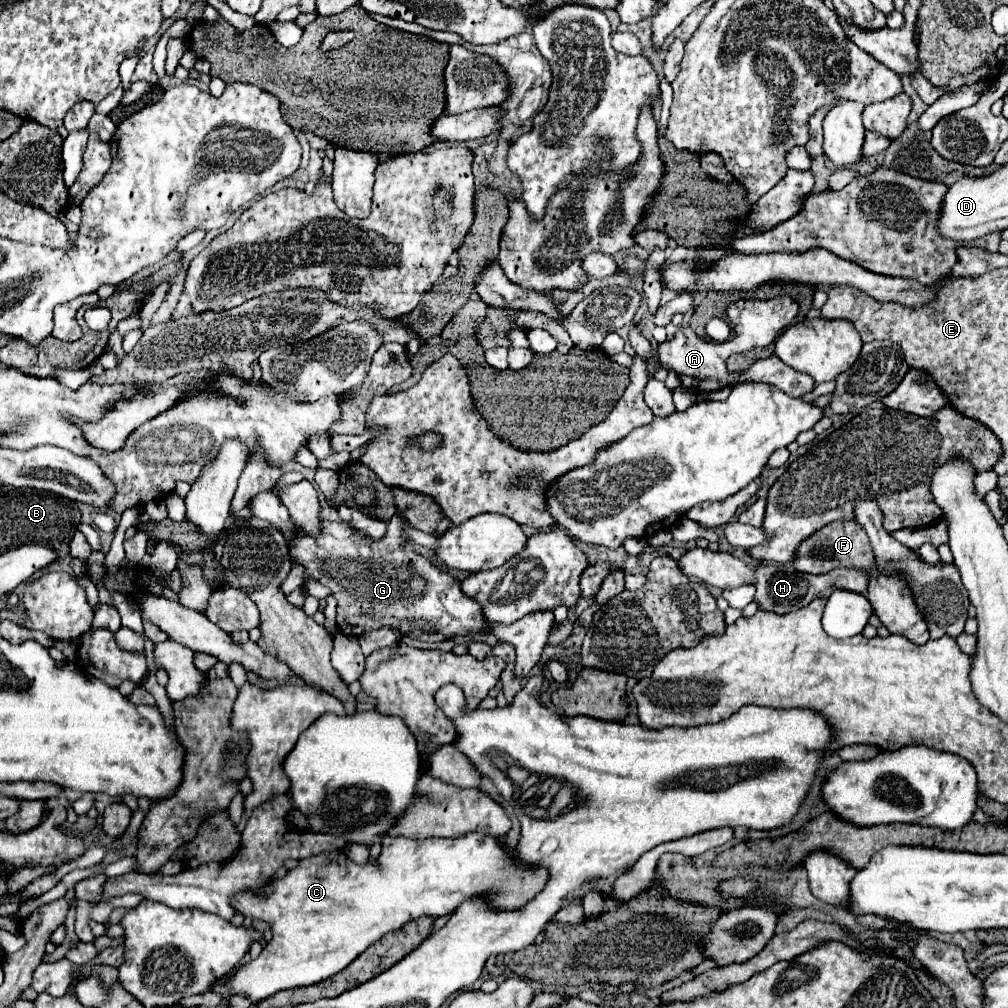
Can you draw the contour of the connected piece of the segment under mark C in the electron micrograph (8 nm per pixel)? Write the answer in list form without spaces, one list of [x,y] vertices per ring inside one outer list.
[[[478,832],[466,834],[462,838],[406,838],[406,836],[384,836],[382,854],[378,864],[354,864],[342,850],[322,852],[318,856],[304,858],[298,868],[290,870],[278,882],[270,882],[264,894],[240,894],[232,898],[236,910],[252,920],[264,920],[270,924],[272,940],[262,948],[260,956],[248,964],[236,968],[234,974],[220,978],[216,984],[224,984],[230,994],[242,994],[252,1000],[252,1004],[270,998],[272,994],[288,988],[302,988],[318,984],[336,972],[342,972],[356,956],[366,952],[376,940],[384,938],[388,932],[400,930],[408,920],[420,916],[444,916],[454,912],[462,900],[470,896],[486,896],[492,908],[516,910],[532,900],[546,884],[548,872],[542,868],[526,868],[516,864],[510,854],[502,852],[500,842],[492,836]]]

